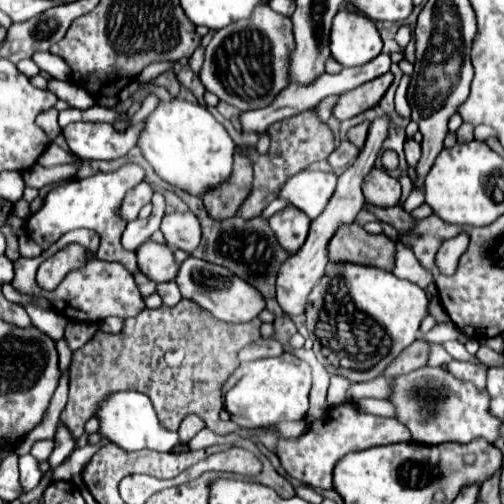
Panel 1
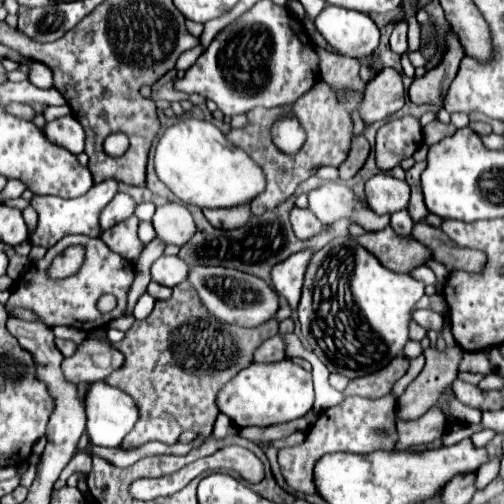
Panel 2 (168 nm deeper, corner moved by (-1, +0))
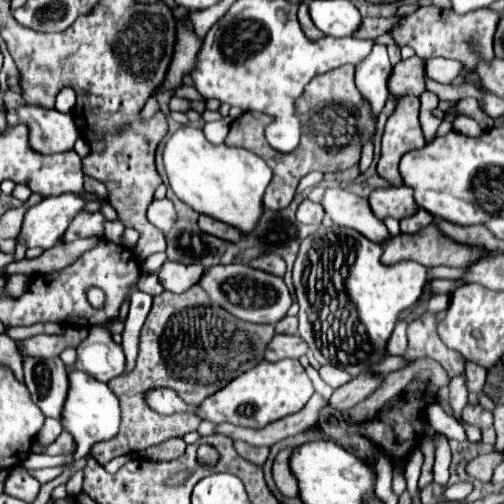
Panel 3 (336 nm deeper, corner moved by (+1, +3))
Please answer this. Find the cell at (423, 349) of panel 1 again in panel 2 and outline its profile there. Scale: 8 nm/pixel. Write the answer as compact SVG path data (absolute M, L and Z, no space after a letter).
M396 356L396 360L392 360L388 366L380 368L380 372L372 372L368 376L360 376L350 380L350 384L344 390L344 396L362 396L362 398L382 398L386 394L390 394L394 382L398 378L402 378L408 370L408 360L402 360L402 356Z

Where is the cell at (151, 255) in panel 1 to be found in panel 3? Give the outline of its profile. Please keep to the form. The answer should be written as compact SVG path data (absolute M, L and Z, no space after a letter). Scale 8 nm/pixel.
M166 261L158 269L158 279L160 279L160 283L164 285L166 291L182 293L184 289L198 283L202 273L204 273L202 265L196 265L196 263L184 265L184 263L176 263L176 261Z

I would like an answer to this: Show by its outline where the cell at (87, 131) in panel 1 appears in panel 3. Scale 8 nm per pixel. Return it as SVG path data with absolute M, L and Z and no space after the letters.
M24 105L8 111L8 125L24 123L30 129L30 147L38 153L70 151L78 139L78 127L70 113Z

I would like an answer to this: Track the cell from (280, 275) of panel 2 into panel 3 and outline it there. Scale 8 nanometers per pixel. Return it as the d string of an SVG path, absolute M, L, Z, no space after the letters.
M262 255L262 257L254 259L250 265L254 269L266 271L266 273L272 273L272 275L278 275L278 277L284 277L284 273L286 273L286 263L278 255Z

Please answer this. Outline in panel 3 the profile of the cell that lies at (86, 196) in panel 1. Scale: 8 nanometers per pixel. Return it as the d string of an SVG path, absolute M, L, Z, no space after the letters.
M78 193L46 197L26 211L20 237L28 247L50 249L62 239L70 221L82 213L86 205L88 199Z

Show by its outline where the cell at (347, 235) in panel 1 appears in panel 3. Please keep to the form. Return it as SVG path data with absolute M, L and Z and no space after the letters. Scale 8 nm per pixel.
M434 223L424 227L424 229L420 229L418 233L412 233L412 235L400 233L400 235L388 237L380 245L384 247L384 263L386 265L394 265L398 261L416 261L416 263L420 263L424 267L438 267L438 265L468 267L468 265L472 265L484 253L482 247L470 247L470 245L458 243L458 241L442 235Z

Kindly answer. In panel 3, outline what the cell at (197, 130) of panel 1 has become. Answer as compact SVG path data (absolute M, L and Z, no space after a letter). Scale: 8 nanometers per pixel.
M182 125L164 145L164 169L172 191L180 201L210 215L218 221L250 233L262 213L262 195L272 179L270 167L252 151L242 147L228 147L226 143L214 145L204 137L202 129Z

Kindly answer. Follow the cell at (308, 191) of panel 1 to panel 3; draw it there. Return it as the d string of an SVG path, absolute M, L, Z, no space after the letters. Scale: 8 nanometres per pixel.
M342 187L326 189L322 197L322 207L336 225L352 227L370 241L382 243L386 237L390 237L386 225L370 211L368 201Z

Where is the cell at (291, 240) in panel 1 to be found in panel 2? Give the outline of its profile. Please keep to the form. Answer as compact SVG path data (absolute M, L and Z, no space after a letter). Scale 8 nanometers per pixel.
M292 208L290 220L292 220L292 228L300 240L312 238L324 228L324 224L308 208Z

